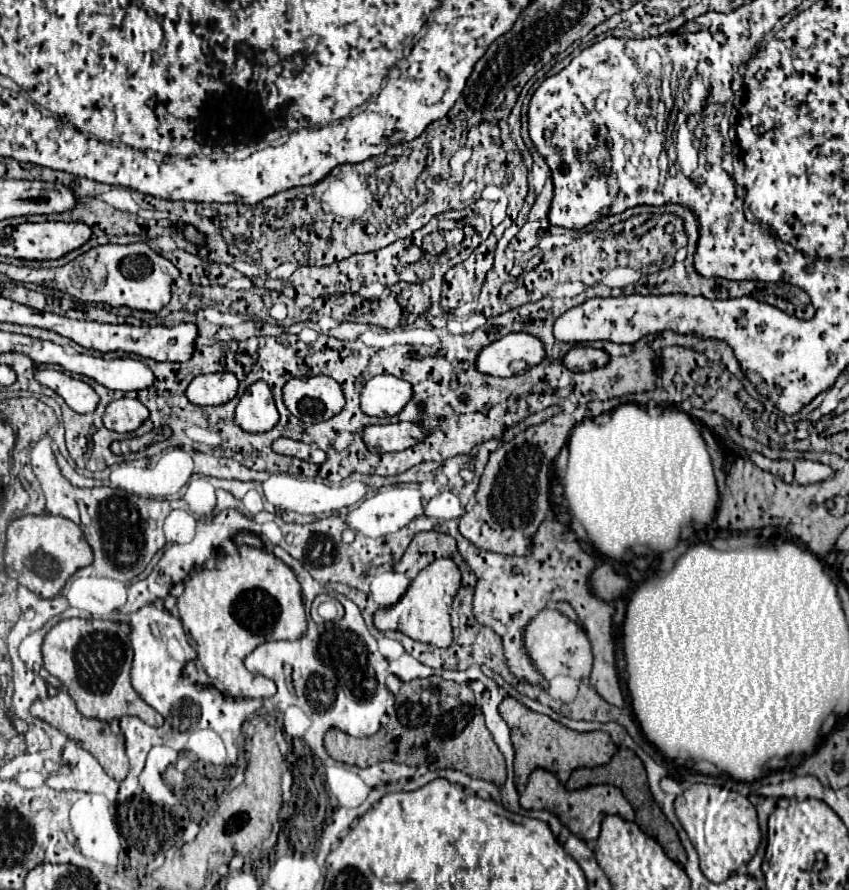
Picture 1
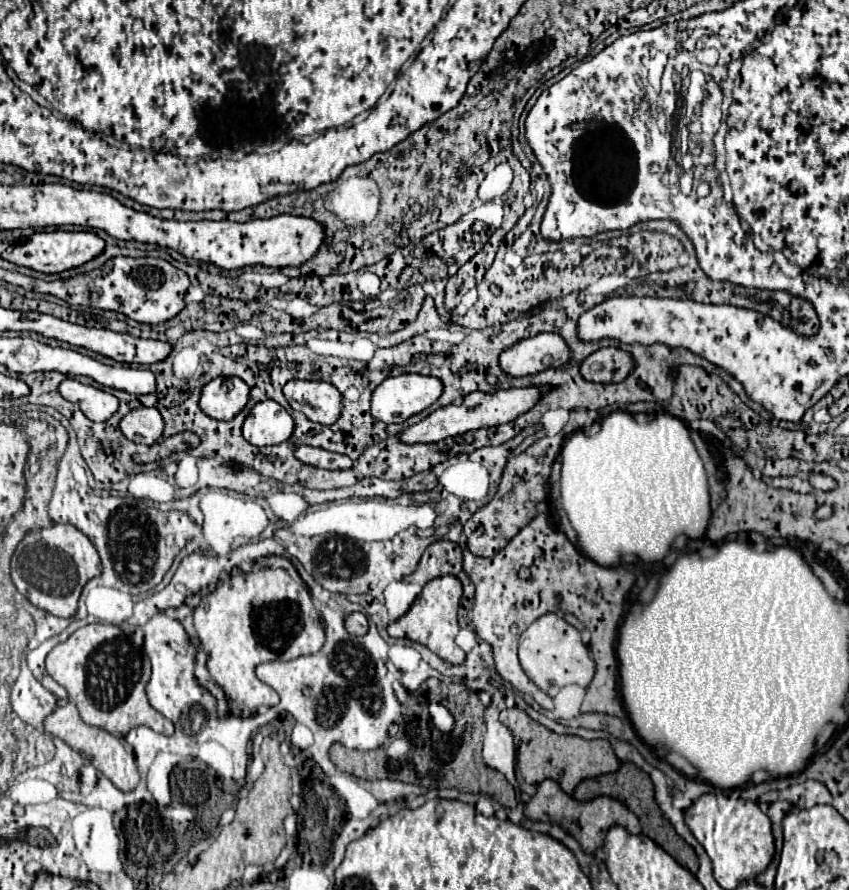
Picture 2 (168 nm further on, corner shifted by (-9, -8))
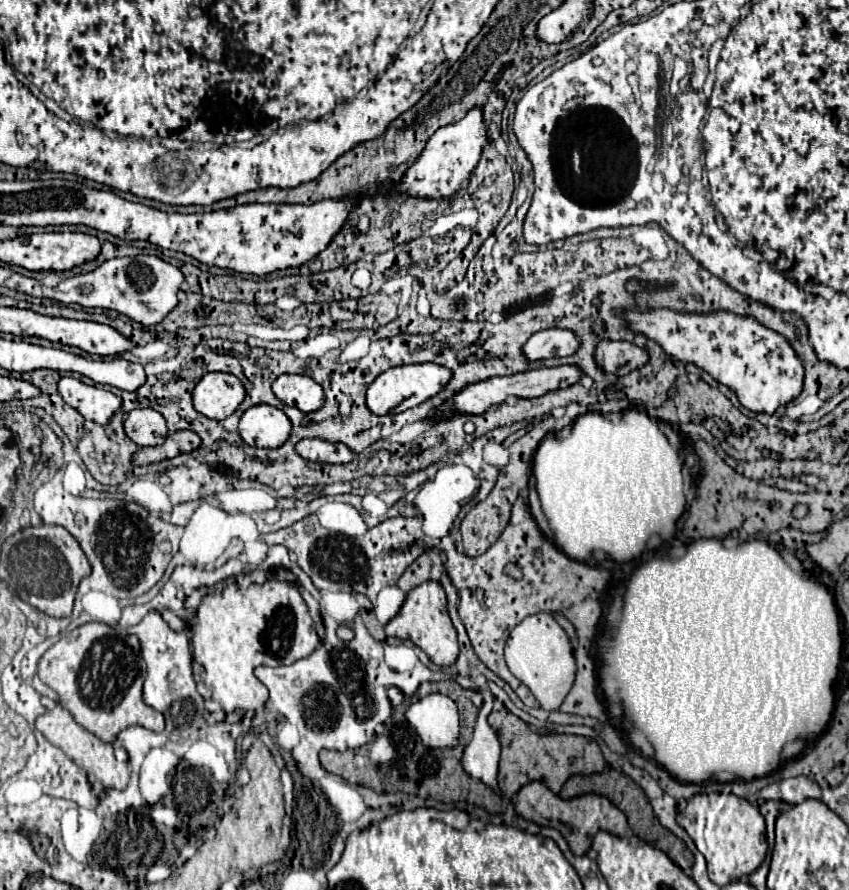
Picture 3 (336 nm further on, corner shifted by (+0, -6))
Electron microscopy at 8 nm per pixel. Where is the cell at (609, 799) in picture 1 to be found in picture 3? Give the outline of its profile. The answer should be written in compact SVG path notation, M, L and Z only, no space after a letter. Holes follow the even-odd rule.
M533 781L527 783L525 787L521 787L521 791L517 793L517 801L515 801L515 811L517 815L521 815L527 821L533 821L537 825L545 825L545 827L553 827L557 829L565 841L569 843L569 849L575 855L585 855L591 847L593 841L593 829L601 829L607 833L613 833L617 837L627 837L629 835L629 825L625 815L605 797L601 795L579 795L573 799L561 799L559 795L551 793L543 783Z

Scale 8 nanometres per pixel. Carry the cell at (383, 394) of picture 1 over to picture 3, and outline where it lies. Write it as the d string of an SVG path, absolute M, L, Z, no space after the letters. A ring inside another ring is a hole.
M419 363L419 365L405 365L405 367L393 367L385 373L381 373L367 391L367 407L377 415L387 413L401 413L411 407L417 407L419 403L431 399L433 395L441 393L445 385L451 381L453 371L447 367L435 365L435 363Z

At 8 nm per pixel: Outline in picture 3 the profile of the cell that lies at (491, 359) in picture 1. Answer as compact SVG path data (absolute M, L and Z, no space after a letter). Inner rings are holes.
M543 329L529 337L529 341L523 345L523 353L529 361L547 359L547 357L567 357L573 355L579 349L581 341L577 341L577 335L571 329Z

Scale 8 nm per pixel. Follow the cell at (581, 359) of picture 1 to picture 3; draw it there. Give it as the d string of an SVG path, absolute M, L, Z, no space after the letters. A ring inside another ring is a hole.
M601 341L595 359L605 373L621 375L621 369L633 371L649 361L649 353L629 341Z

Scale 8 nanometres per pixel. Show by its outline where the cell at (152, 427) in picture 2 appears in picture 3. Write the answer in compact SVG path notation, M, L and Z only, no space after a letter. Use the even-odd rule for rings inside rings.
M149 407L147 409L135 409L127 415L125 433L139 447L161 445L169 435L163 415L149 409Z

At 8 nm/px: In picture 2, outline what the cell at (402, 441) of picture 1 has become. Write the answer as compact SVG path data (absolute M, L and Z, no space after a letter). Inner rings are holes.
M528 387L528 389L508 389L508 391L494 391L494 393L470 393L464 397L464 401L460 405L446 405L436 409L432 415L428 415L426 419L422 419L420 423L404 429L398 433L398 439L406 445L416 445L416 443L438 443L442 439L448 437L456 437L468 431L476 431L482 427L494 427L494 425L502 425L502 423L510 423L514 421L518 415L526 413L528 409L532 409L532 405L540 399L540 393L546 389L538 389L538 387Z

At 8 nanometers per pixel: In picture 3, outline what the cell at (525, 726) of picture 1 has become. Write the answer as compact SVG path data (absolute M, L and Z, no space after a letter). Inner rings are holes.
M507 709L491 711L489 725L495 729L501 741L501 763L499 763L499 787L507 797L515 797L517 791L529 781L545 783L553 793L559 793L561 785L577 773L601 773L605 759L599 745L593 739L579 735L557 735L557 733L535 733L525 721L509 713Z

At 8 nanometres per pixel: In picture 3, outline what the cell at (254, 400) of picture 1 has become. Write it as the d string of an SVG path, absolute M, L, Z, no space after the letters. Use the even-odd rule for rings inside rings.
M255 405L243 413L239 421L239 433L247 445L277 449L289 439L291 421L277 407Z

